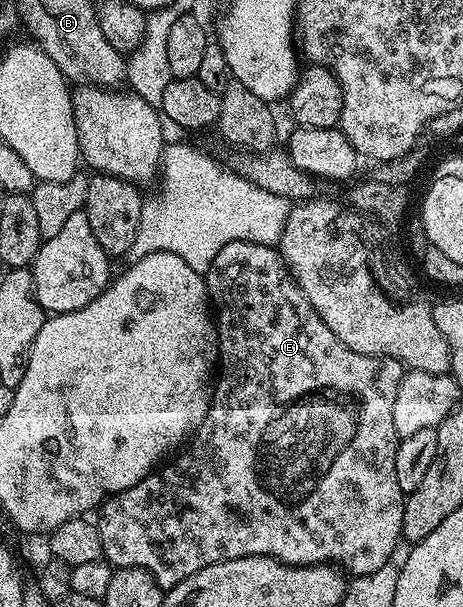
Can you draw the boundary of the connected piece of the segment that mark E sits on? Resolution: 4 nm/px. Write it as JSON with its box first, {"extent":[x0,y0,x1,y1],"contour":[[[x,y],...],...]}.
{"extent":[96,241,407,590],"contour":[[[251,241],[228,243],[228,247],[221,249],[216,259],[212,259],[209,269],[204,274],[204,280],[204,288],[210,299],[213,316],[216,318],[220,362],[216,380],[212,385],[210,410],[198,432],[193,434],[194,446],[187,453],[179,452],[171,465],[163,464],[157,471],[150,472],[140,483],[115,493],[113,497],[108,497],[102,502],[102,518],[97,518],[96,524],[103,558],[111,566],[119,569],[148,571],[163,590],[171,589],[176,583],[188,579],[188,575],[196,575],[196,571],[204,567],[212,567],[212,563],[220,563],[224,559],[240,559],[248,555],[274,557],[289,565],[333,563],[347,574],[352,573],[355,578],[368,576],[391,564],[390,556],[402,541],[404,507],[407,499],[407,494],[400,491],[400,483],[396,483],[396,451],[400,438],[396,431],[396,423],[392,423],[392,407],[396,407],[396,391],[400,387],[404,372],[402,362],[391,357],[360,355],[344,347],[344,343],[340,343],[340,339],[336,339],[336,335],[328,331],[324,319],[320,319],[312,303],[308,303],[304,291],[300,291],[286,264],[282,262],[282,254],[277,248],[257,245]]]}

